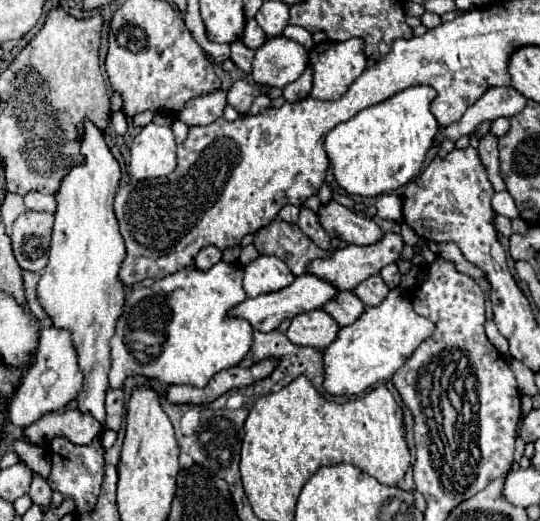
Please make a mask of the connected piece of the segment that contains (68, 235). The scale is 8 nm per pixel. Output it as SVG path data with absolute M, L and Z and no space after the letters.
M85 120L85 136L81 140L81 152L85 156L85 162L75 166L63 180L61 188L55 196L57 200L57 212L55 212L55 224L53 224L53 236L51 236L51 250L49 250L49 262L45 266L45 272L37 286L37 300L43 306L43 310L49 314L55 328L63 328L71 332L73 348L77 352L79 368L85 376L83 388L77 394L77 410L91 414L97 422L101 422L101 434L105 430L105 392L109 388L107 374L111 368L111 346L109 340L115 334L115 324L123 312L123 300L125 300L125 286L119 282L119 268L125 260L125 244L119 234L119 224L113 214L113 198L119 186L121 168L117 160L111 156L103 132Z

